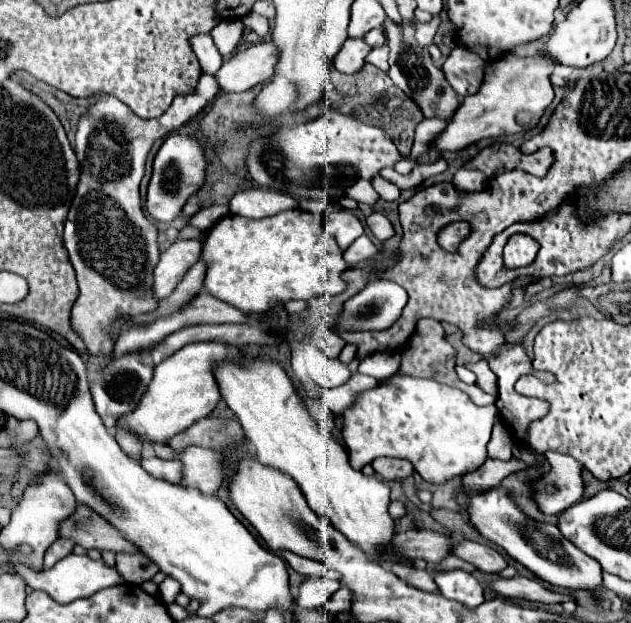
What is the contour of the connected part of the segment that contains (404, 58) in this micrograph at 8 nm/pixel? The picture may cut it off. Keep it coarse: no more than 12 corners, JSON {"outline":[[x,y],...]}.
{"outline":[[386,20],[388,76],[424,118],[448,122],[458,94],[412,32]]}

